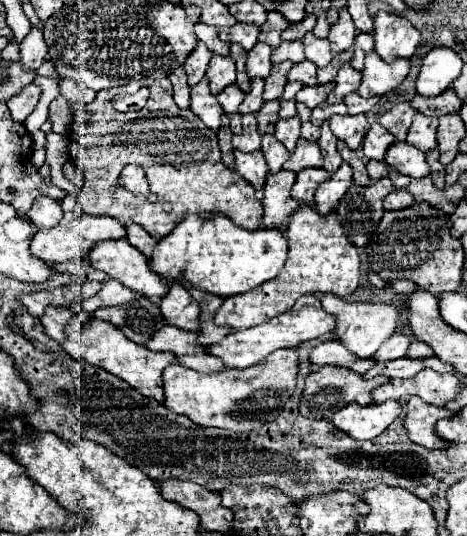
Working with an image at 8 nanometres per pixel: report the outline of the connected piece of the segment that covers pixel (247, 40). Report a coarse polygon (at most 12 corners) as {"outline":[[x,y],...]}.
{"outline":[[245,22],[219,30],[221,40],[239,42],[251,50],[257,42],[259,26]]}

